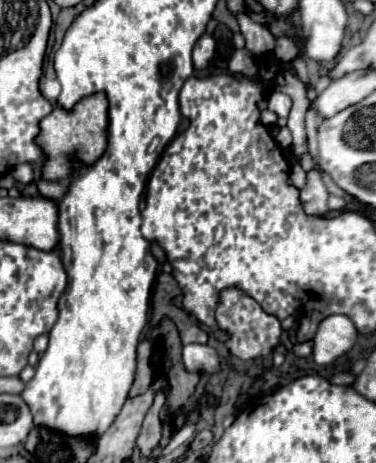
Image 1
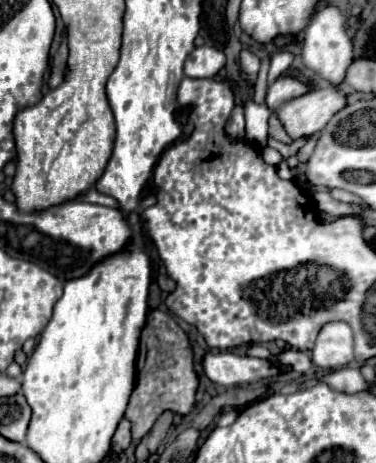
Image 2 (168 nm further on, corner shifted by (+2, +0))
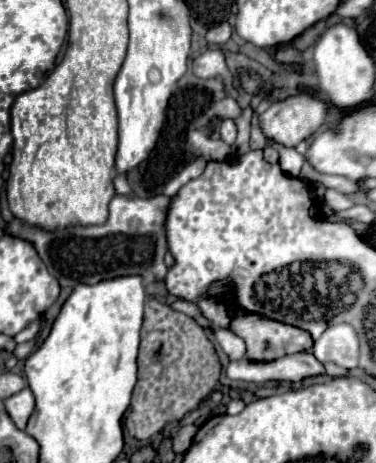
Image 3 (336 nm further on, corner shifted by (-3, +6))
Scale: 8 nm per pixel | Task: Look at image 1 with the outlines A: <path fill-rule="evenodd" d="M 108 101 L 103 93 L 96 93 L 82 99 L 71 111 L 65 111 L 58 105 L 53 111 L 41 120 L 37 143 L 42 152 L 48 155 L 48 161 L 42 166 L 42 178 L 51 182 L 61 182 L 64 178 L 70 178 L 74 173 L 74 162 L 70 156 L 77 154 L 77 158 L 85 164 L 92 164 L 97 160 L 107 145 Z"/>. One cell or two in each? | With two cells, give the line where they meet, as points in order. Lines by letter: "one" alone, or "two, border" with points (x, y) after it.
A: one

